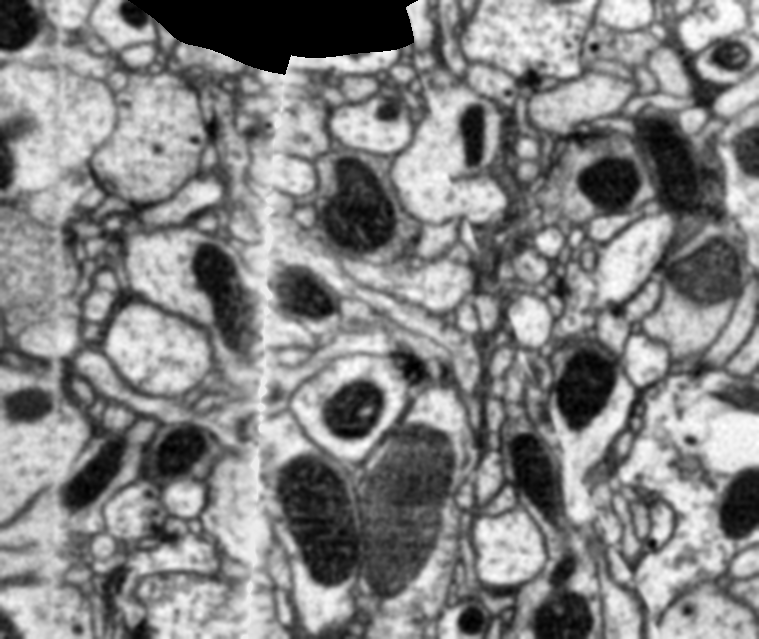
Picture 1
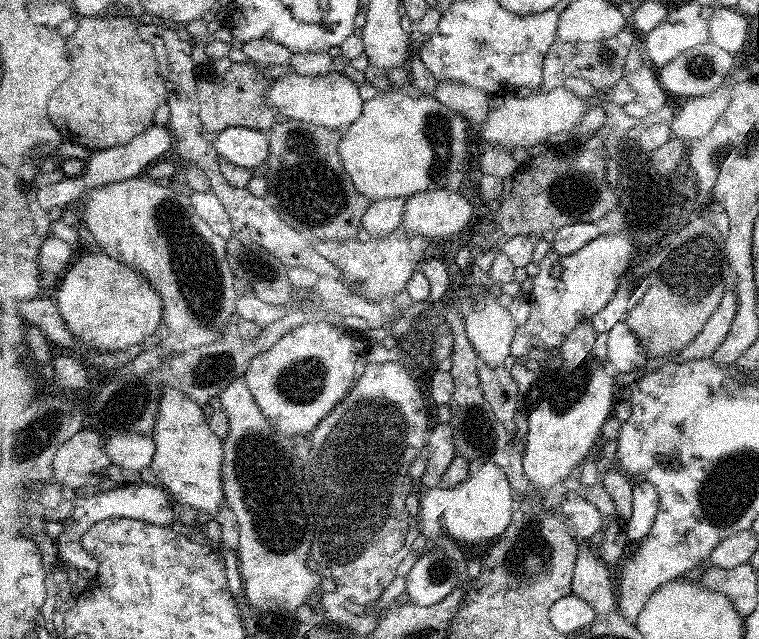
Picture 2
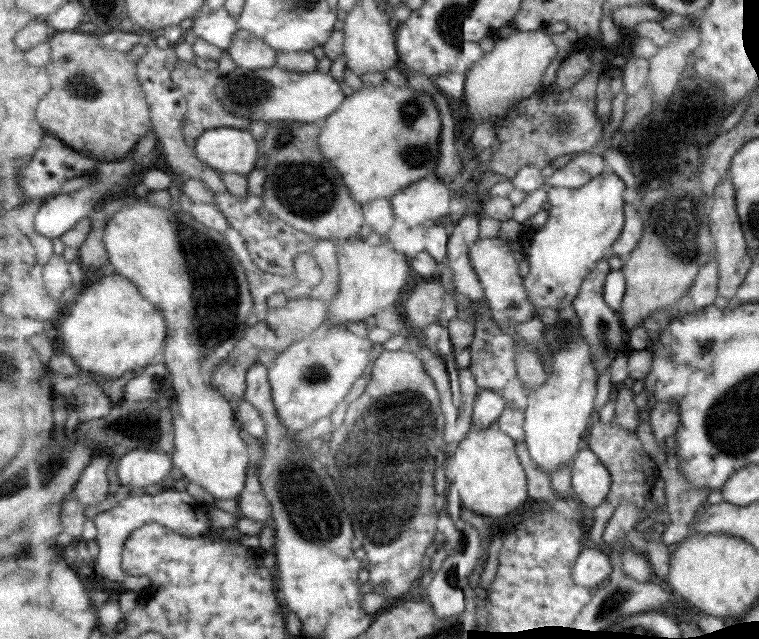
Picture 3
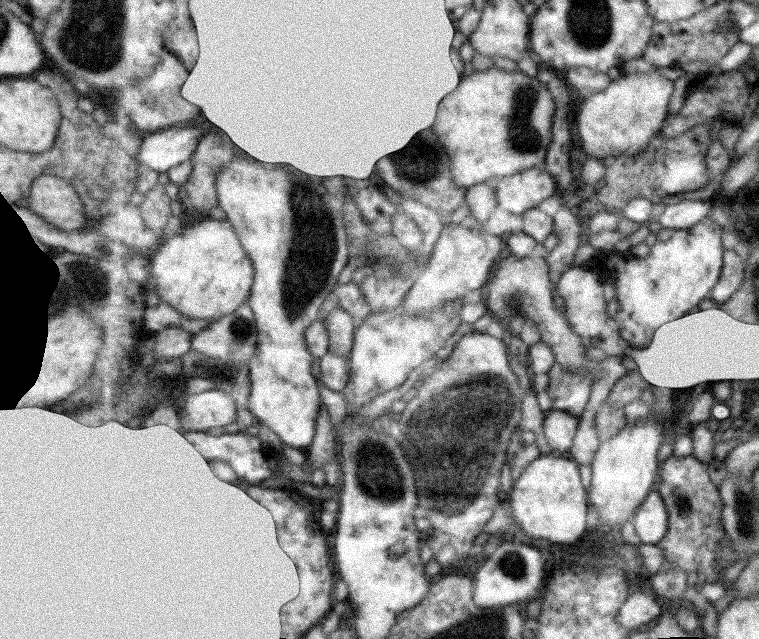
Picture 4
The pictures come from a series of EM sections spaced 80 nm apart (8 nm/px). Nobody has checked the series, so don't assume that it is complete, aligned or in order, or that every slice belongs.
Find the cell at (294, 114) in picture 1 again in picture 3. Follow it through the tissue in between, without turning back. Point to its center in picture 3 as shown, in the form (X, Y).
(204, 112)

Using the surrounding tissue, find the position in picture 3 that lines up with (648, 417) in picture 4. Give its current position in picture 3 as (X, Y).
(572, 381)

